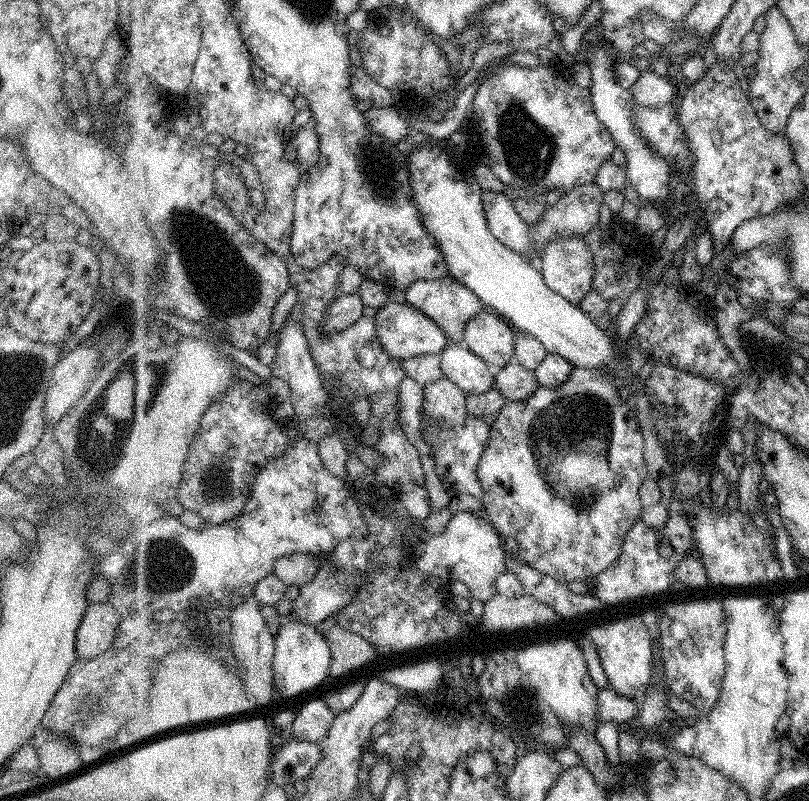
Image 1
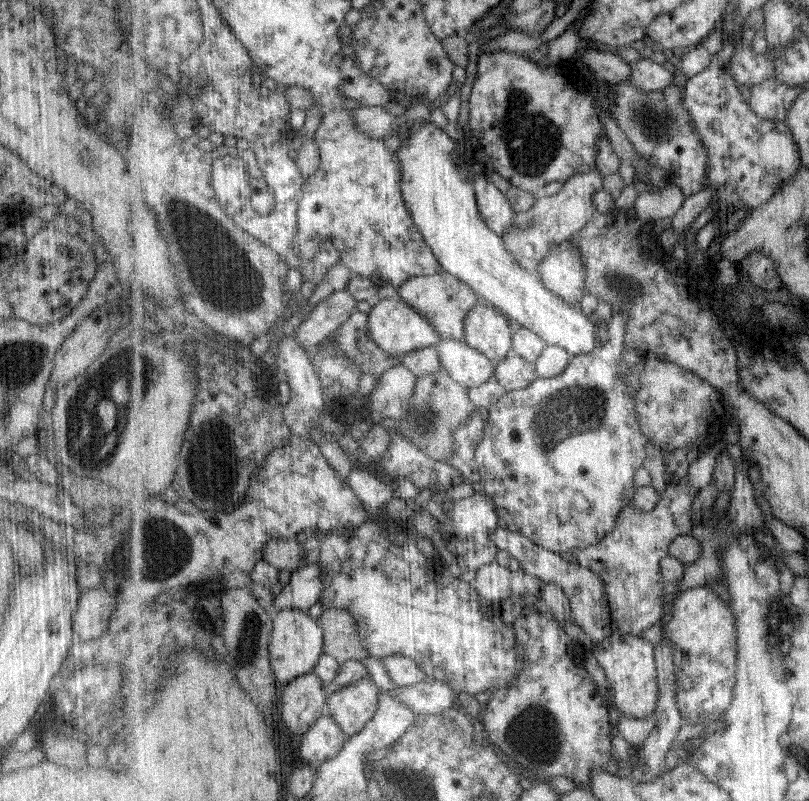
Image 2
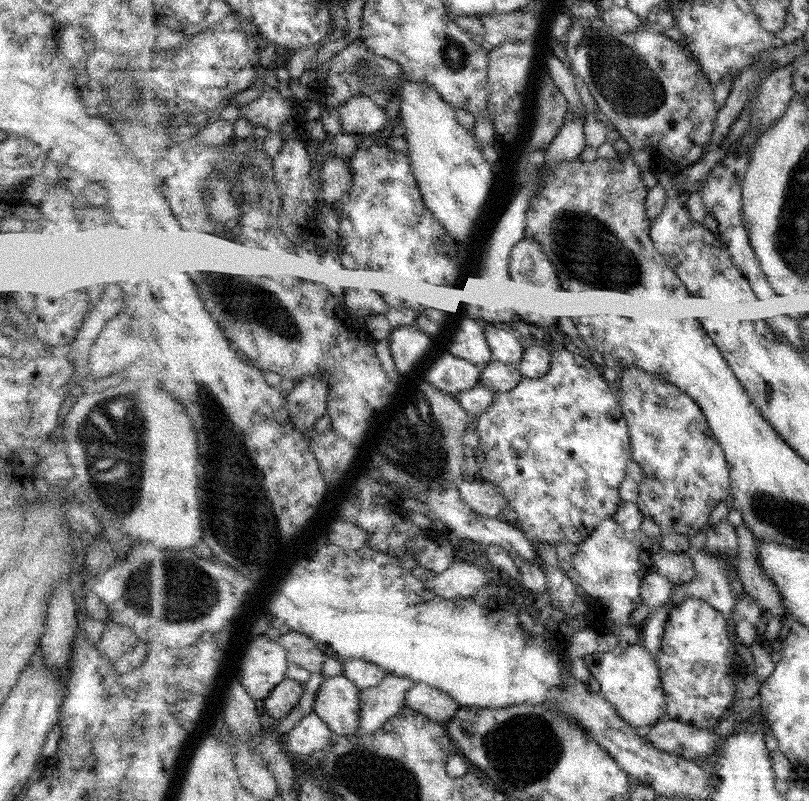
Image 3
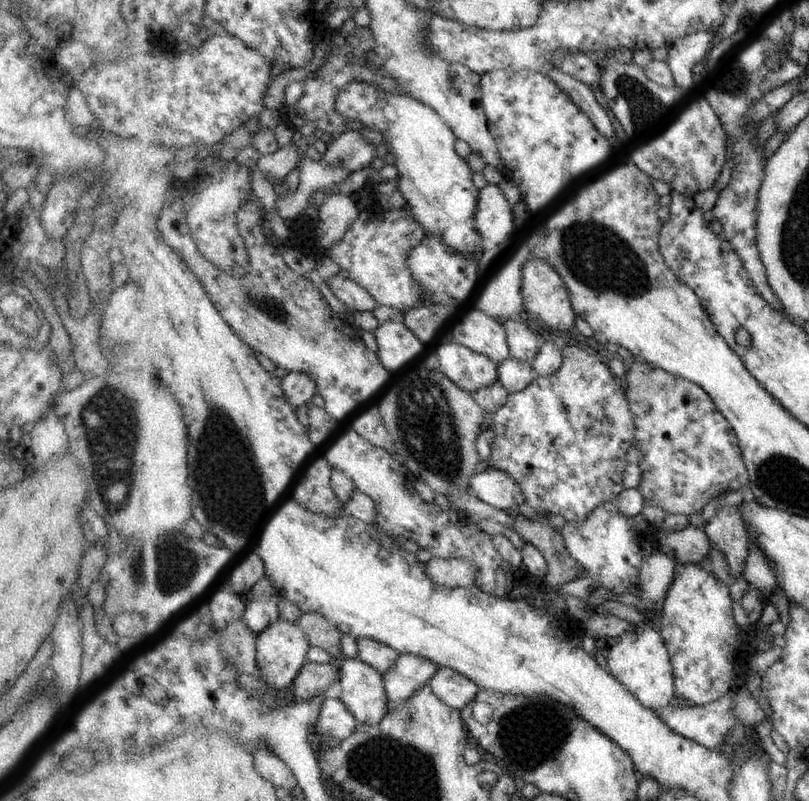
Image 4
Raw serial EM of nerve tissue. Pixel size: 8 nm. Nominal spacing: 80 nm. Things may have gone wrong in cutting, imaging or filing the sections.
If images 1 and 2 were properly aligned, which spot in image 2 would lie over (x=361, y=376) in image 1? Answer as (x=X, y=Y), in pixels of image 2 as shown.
(x=358, y=366)

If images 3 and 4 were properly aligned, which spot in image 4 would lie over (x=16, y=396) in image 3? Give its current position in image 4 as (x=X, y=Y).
(x=15, y=378)

